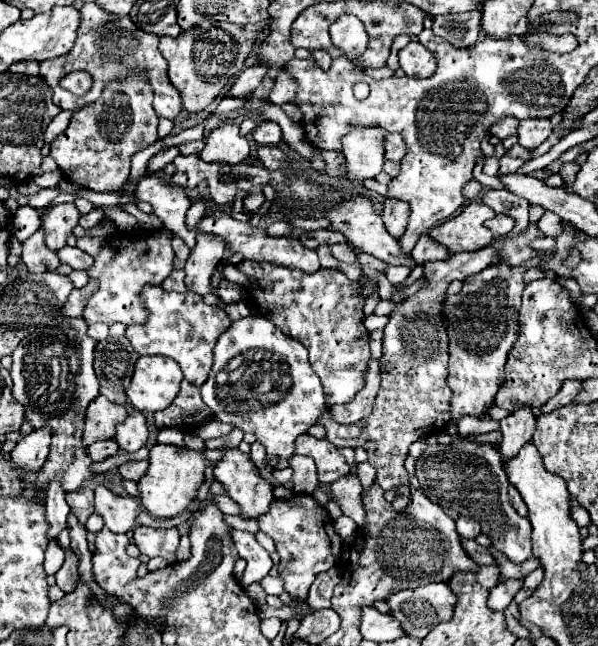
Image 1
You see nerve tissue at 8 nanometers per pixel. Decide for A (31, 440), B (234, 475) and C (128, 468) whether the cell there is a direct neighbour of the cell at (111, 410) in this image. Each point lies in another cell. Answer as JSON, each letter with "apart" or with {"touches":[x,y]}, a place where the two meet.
{"A":"apart","B":"apart","C":"apart"}

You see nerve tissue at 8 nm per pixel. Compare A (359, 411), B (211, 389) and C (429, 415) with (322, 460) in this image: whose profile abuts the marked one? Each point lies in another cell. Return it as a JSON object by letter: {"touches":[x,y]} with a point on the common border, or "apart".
{"A":"apart","B":{"touches":[296,440]},"C":{"touches":[331,443]}}

